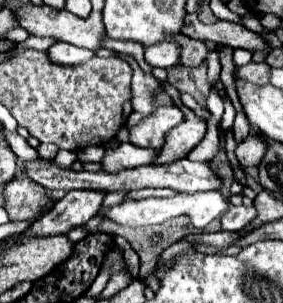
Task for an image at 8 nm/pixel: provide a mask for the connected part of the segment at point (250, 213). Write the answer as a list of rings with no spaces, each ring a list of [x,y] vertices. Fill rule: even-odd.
[[[234,206],[230,212],[226,212],[226,216],[222,216],[222,230],[242,230],[250,220],[254,220],[254,216],[254,206]]]

